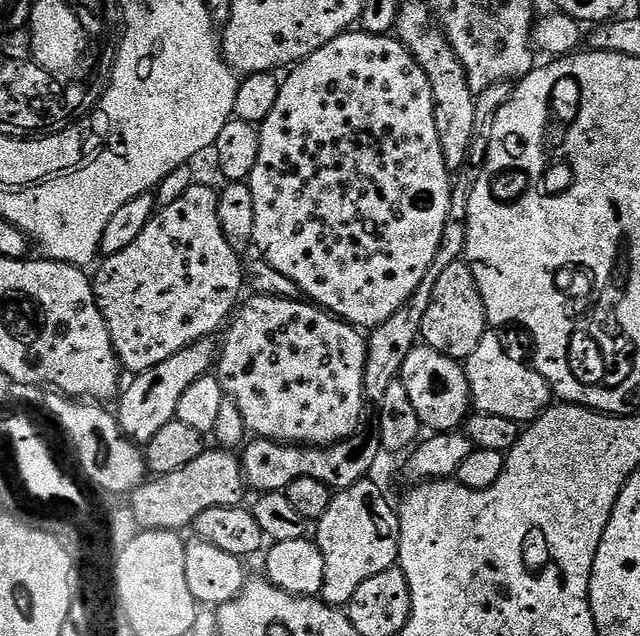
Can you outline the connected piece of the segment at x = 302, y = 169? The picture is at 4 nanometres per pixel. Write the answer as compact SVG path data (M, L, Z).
M347 30L332 38L332 42L320 46L320 50L313 52L307 60L293 65L288 75L290 77L282 80L276 107L260 126L260 158L256 158L256 166L252 166L248 181L252 202L256 205L253 247L269 264L276 266L284 278L292 278L299 293L317 307L359 329L373 330L392 318L392 314L396 314L396 310L400 310L400 306L412 298L416 286L424 282L424 274L428 274L428 266L432 266L436 250L440 250L440 238L444 238L444 226L448 222L452 173L444 162L444 150L440 150L440 134L436 134L432 86L422 67L414 61L414 55L401 40L390 34L374 36L371 32L361 30Z

